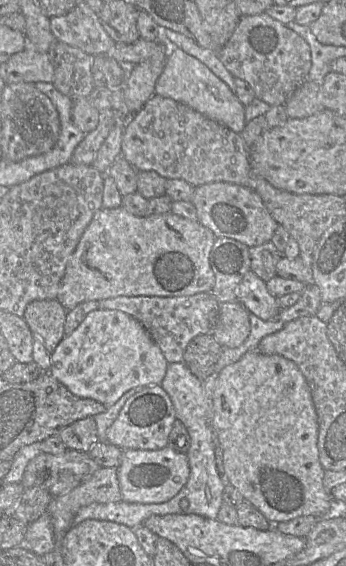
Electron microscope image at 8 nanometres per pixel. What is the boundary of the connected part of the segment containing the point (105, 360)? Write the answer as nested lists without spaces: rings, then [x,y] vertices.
[[[98,308],[87,313],[79,326],[59,342],[51,353],[48,372],[72,394],[93,399],[108,408],[132,388],[160,385],[166,375],[168,364],[160,347],[138,320],[121,310]]]

